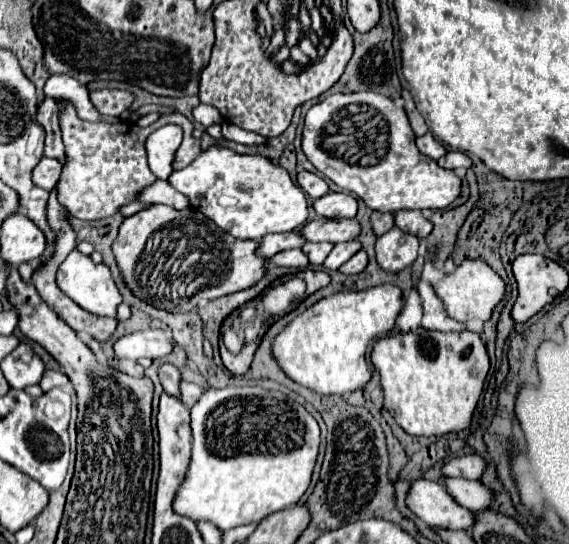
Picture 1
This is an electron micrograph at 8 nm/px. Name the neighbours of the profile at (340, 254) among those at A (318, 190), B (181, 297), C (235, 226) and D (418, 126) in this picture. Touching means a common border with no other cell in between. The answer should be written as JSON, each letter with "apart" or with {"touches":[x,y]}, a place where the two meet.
{"A":"apart","B":"apart","C":"apart","D":"apart"}

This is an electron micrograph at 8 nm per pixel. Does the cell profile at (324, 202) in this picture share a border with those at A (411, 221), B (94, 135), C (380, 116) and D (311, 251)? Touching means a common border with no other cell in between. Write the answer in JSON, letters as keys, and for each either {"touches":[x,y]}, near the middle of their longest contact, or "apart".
{"A":"apart","B":"apart","C":{"touches":[351,193]},"D":"apart"}

